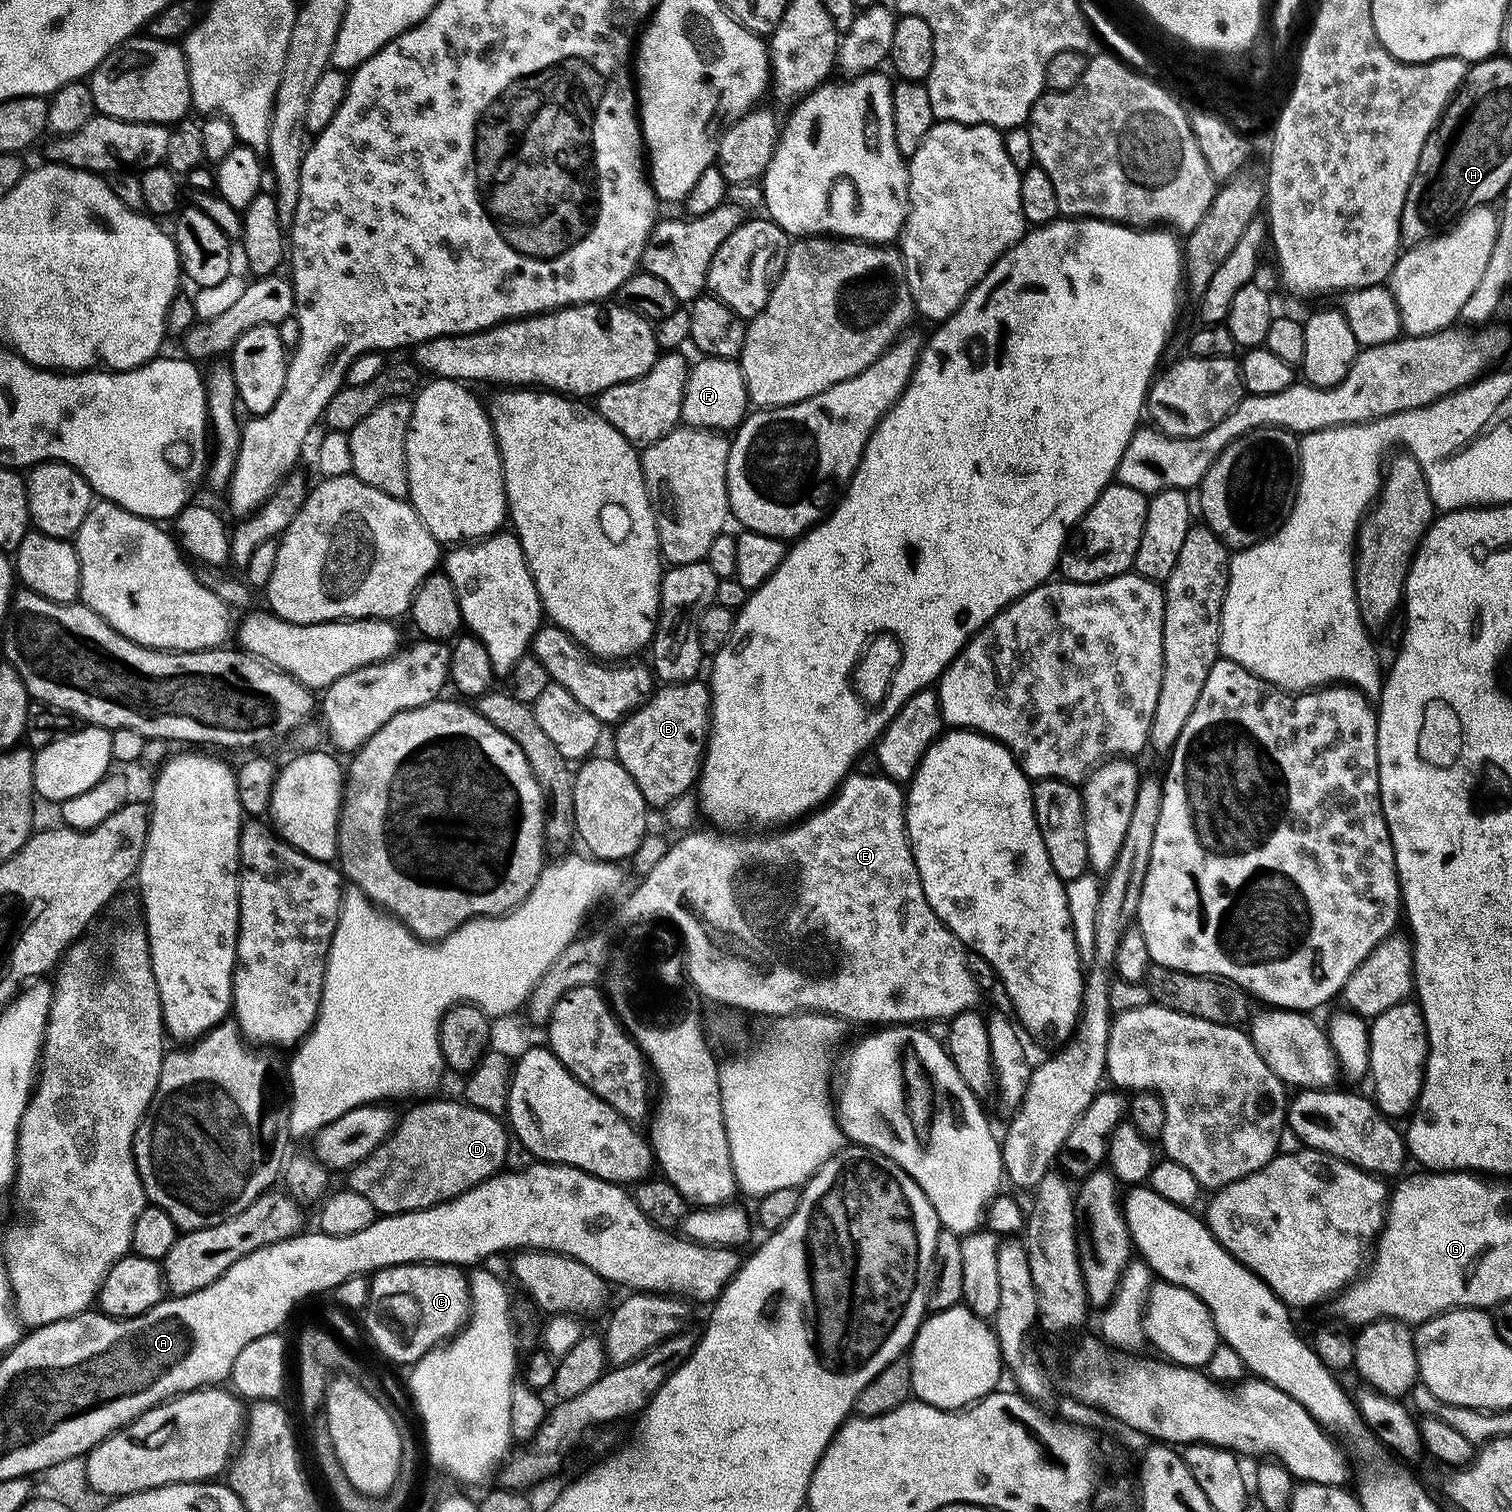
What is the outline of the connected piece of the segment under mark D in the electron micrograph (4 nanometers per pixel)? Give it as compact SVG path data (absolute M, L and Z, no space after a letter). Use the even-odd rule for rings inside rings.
M436 1099L416 1102L401 1120L399 1117L388 1139L383 1140L367 1158L347 1173L347 1187L362 1194L362 1198L370 1202L373 1213L393 1216L399 1212L413 1212L440 1204L444 1200L453 1200L466 1190L478 1186L483 1180L489 1180L505 1167L510 1132L505 1121L504 1124L500 1121L499 1115L483 1112L481 1108L473 1108L471 1104L459 1099Z

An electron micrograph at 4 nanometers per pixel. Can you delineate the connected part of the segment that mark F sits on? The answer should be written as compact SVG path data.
M704 356L689 367L680 411L680 419L687 427L711 428L714 432L728 434L740 427L749 411L746 382L735 359Z

